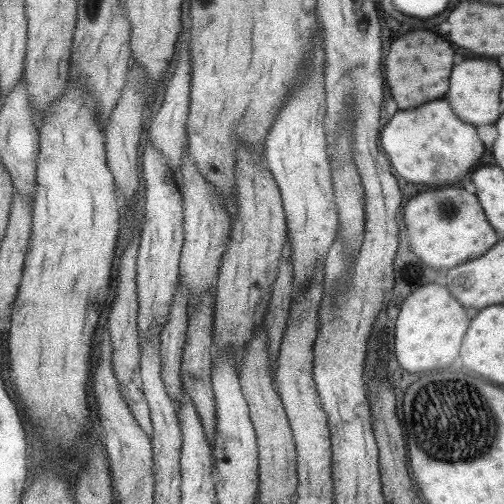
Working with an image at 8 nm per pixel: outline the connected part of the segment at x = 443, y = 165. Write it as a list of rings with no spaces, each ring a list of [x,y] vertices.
[[[441,99],[425,102],[411,110],[403,110],[403,112],[397,110],[397,114],[393,114],[379,132],[379,142],[381,150],[389,158],[389,164],[393,166],[395,174],[399,174],[401,178],[405,178],[407,182],[413,182],[413,184],[453,184],[453,182],[461,180],[473,166],[479,164],[479,158],[481,158],[484,148],[483,143],[475,134],[475,126],[457,120],[455,114],[451,112],[449,104]]]

